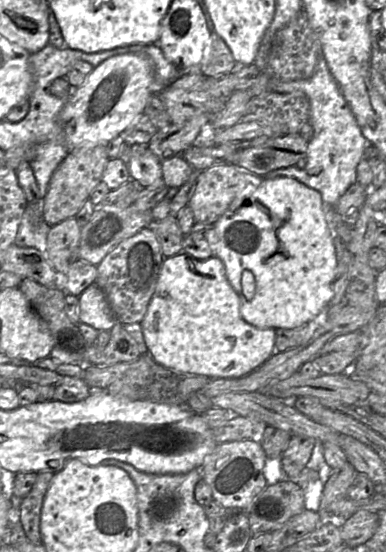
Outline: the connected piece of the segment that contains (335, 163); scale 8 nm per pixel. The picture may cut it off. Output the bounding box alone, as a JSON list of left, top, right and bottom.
[266,56,369,206]

